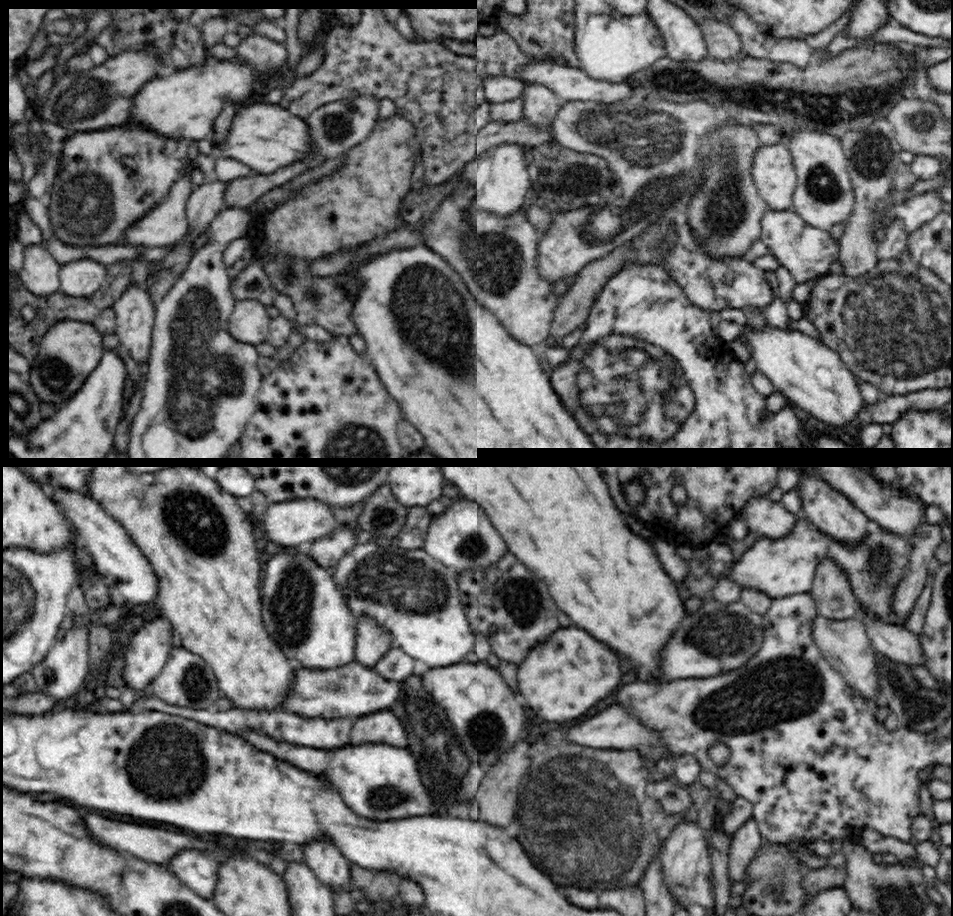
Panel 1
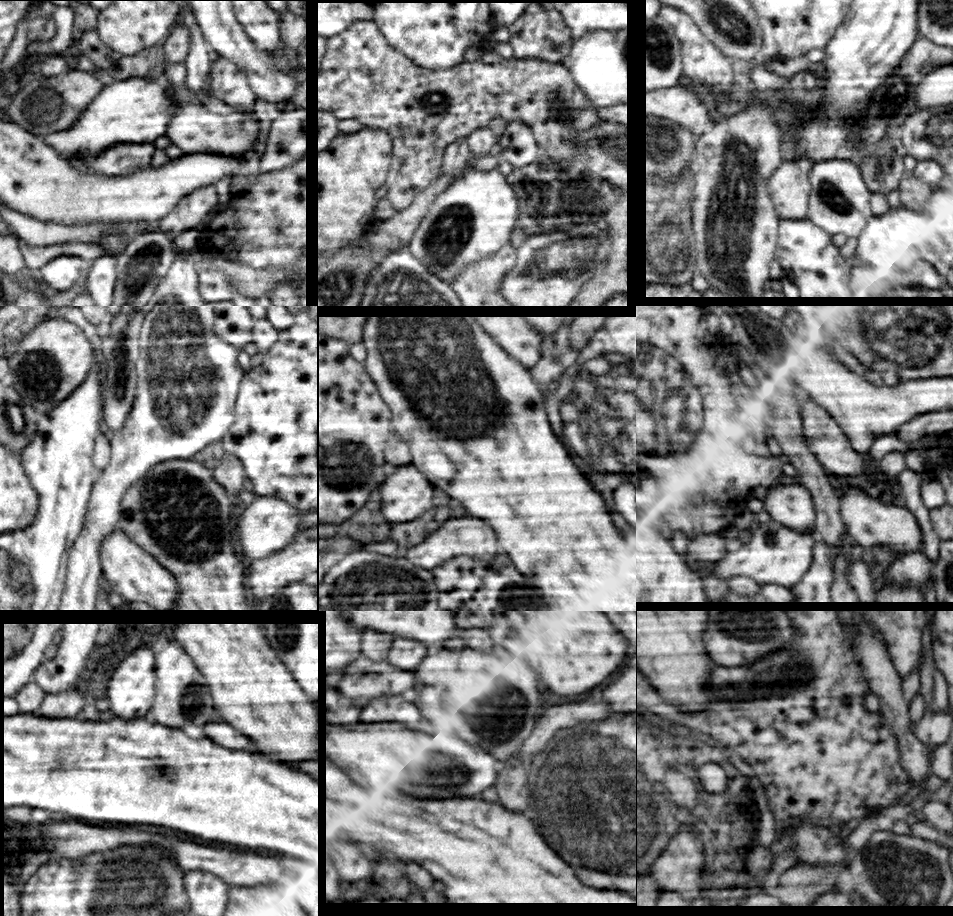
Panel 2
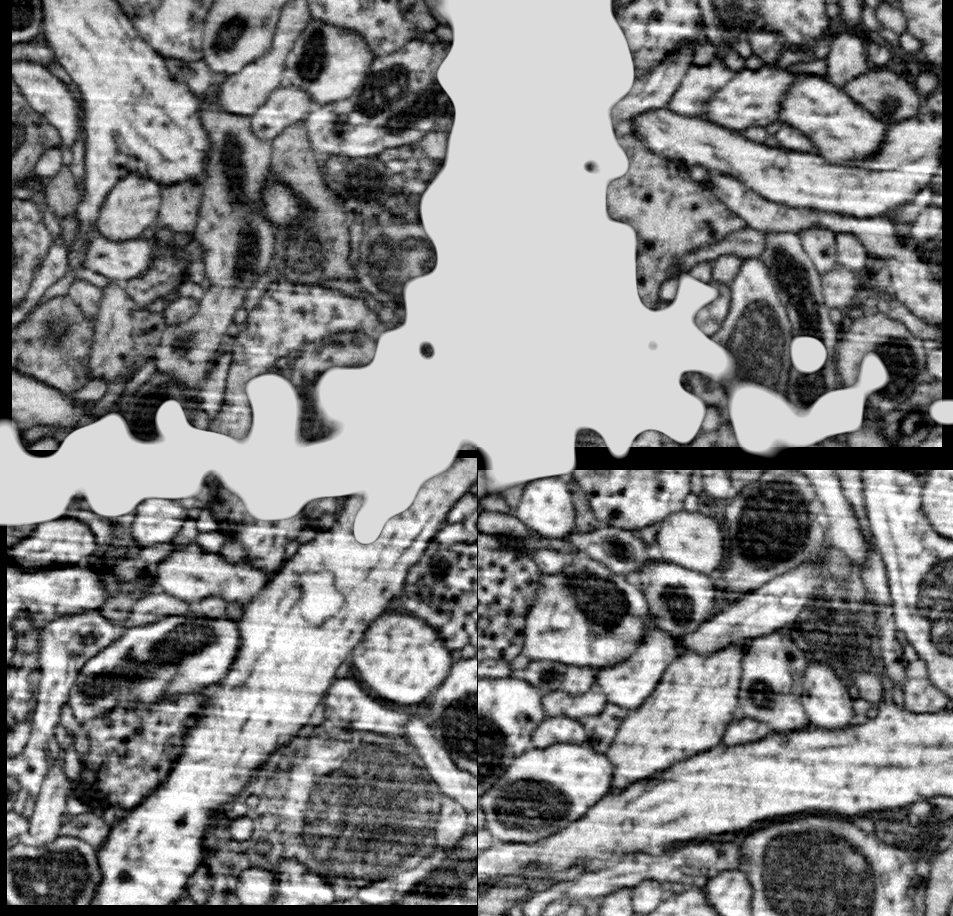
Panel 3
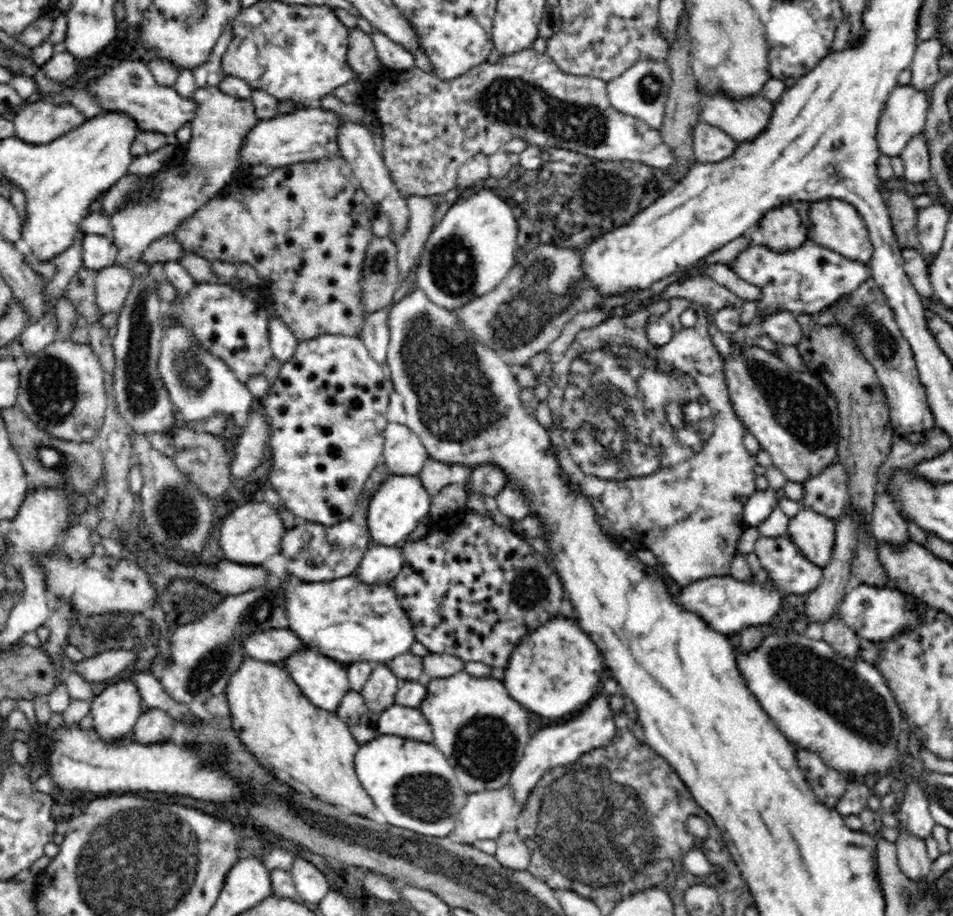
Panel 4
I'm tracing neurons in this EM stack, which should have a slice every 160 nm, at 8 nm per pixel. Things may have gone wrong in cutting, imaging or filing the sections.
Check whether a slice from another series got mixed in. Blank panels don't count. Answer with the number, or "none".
none

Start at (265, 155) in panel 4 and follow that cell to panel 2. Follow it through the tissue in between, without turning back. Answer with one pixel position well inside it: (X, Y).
(28, 176)

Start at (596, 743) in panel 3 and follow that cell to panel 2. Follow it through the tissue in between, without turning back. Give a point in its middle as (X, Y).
(342, 712)

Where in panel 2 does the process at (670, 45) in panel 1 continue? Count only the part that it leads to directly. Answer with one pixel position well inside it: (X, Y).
(702, 62)

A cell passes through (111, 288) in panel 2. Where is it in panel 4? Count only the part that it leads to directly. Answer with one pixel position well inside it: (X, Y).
(207, 164)

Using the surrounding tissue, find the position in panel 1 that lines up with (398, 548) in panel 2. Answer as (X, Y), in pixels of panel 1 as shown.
(404, 542)

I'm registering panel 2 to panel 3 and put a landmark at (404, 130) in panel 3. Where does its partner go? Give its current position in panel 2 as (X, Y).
(547, 144)

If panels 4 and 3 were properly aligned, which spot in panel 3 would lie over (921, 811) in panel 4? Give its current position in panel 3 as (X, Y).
(37, 800)

